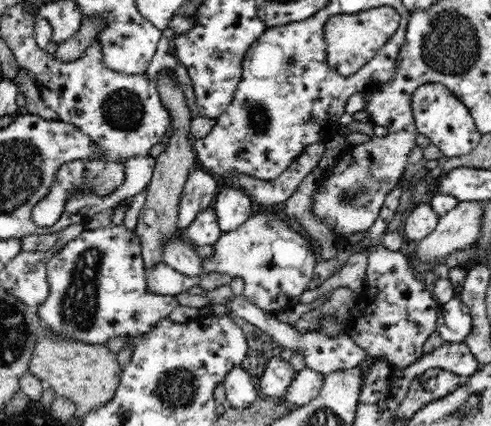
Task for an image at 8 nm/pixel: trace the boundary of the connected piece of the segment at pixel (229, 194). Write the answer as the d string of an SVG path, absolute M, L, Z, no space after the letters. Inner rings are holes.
M238 186L221 189L212 205L222 233L237 230L254 214L250 196Z

